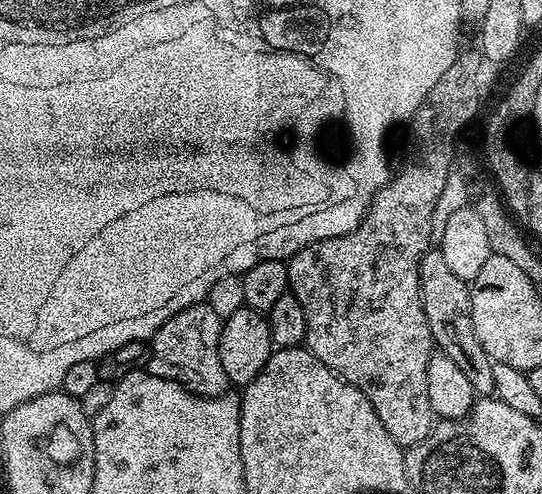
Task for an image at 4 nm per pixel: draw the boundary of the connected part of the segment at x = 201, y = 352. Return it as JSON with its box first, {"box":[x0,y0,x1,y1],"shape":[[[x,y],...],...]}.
{"box":[146,303,230,397],"shape":[[[207,303],[191,305],[178,311],[170,319],[166,319],[166,323],[162,323],[162,327],[158,327],[156,334],[150,338],[150,348],[146,353],[147,372],[162,379],[170,379],[184,389],[189,389],[191,393],[198,394],[199,397],[220,397],[229,392],[230,382],[226,371],[222,371],[222,359],[218,356],[221,324],[222,318],[214,315],[214,307],[210,307]]]}

